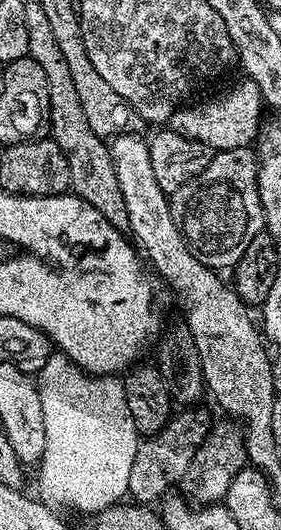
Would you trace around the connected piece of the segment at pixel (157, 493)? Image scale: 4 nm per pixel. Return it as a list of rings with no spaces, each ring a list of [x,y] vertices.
[[[180,410],[168,421],[166,427],[154,436],[141,439],[134,454],[134,466],[130,469],[128,496],[141,506],[152,506],[169,495],[172,483],[183,481],[194,454],[208,437],[209,429],[204,428],[192,410]]]

